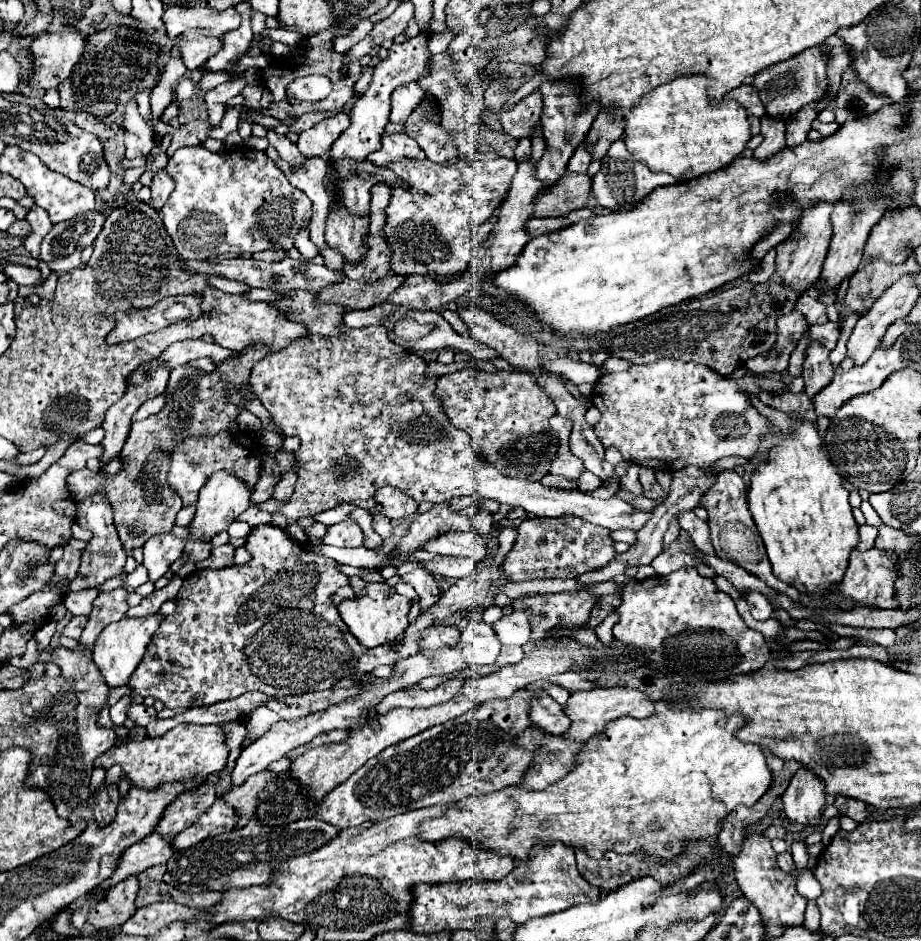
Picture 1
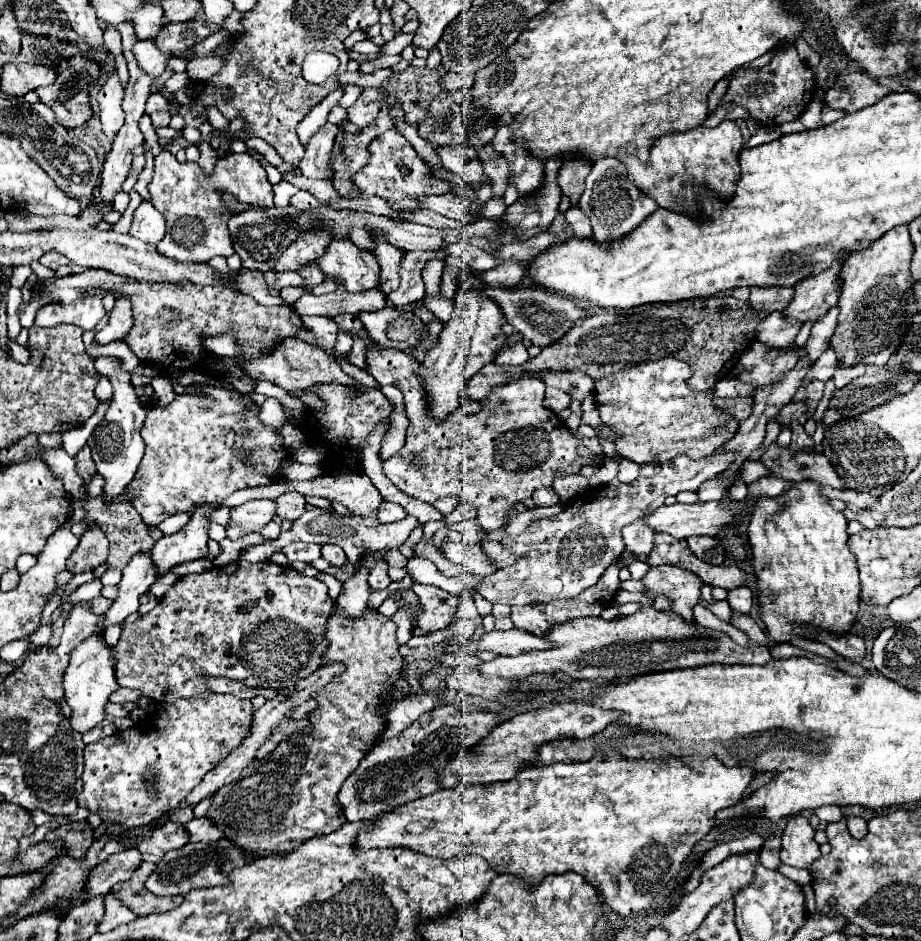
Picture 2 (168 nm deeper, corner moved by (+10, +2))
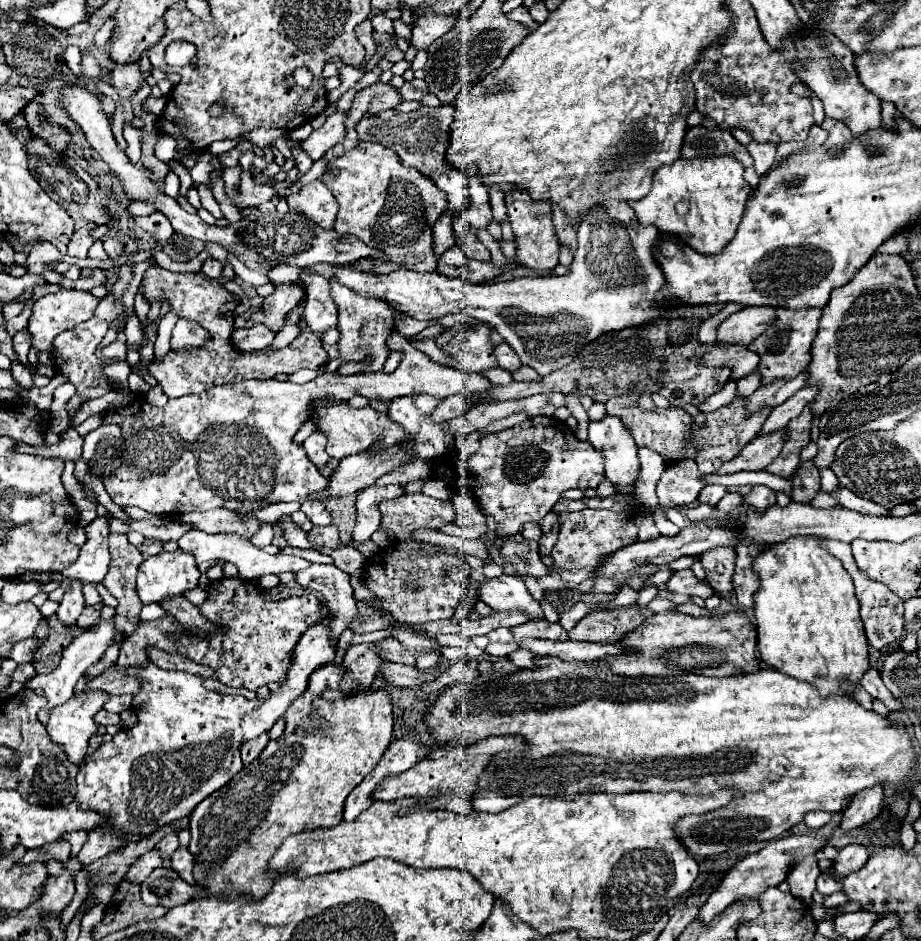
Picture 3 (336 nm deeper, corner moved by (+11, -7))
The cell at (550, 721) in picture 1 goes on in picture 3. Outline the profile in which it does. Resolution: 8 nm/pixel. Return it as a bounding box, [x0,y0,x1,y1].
[376,662,440,688]

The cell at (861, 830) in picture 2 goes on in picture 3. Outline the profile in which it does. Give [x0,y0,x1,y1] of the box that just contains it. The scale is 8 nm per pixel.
[832,844,868,876]

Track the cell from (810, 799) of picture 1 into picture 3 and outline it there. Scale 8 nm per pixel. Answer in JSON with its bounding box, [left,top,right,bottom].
[788,858,820,904]

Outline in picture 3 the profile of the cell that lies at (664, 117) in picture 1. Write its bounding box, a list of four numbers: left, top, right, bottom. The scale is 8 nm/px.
[628,158,750,254]

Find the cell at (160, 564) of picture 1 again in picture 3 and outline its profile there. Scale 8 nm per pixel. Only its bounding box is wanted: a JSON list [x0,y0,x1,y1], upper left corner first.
[30,618,116,712]

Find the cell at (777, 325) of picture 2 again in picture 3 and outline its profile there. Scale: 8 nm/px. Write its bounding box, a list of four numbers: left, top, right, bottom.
[702,346,756,380]

